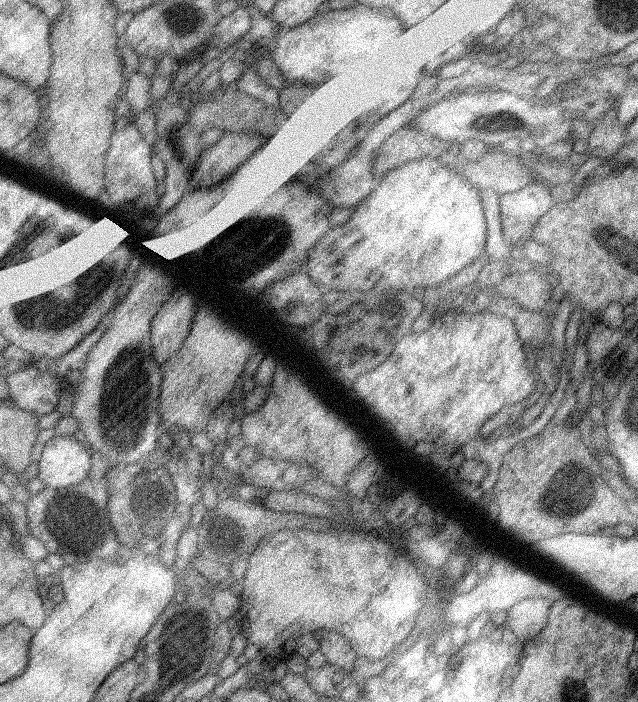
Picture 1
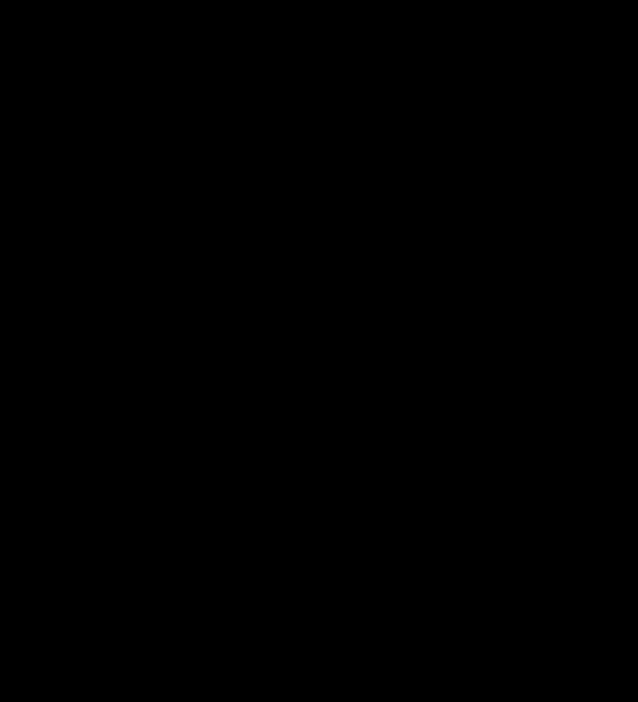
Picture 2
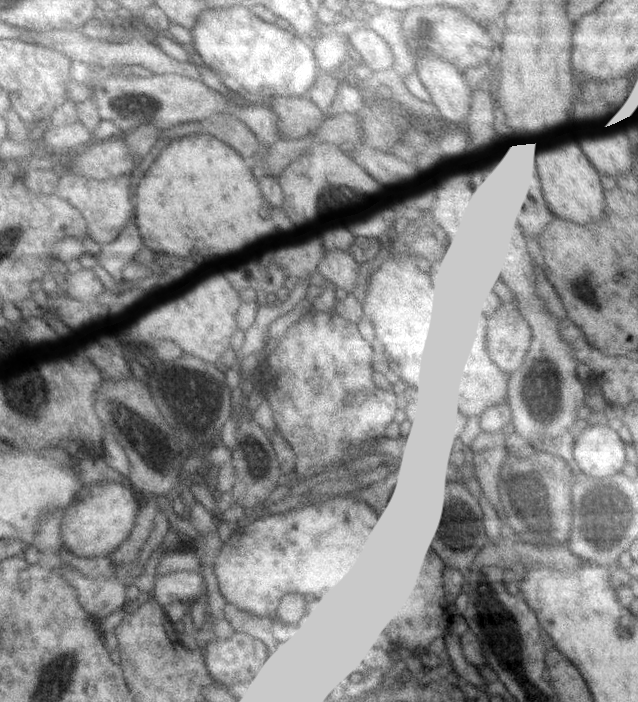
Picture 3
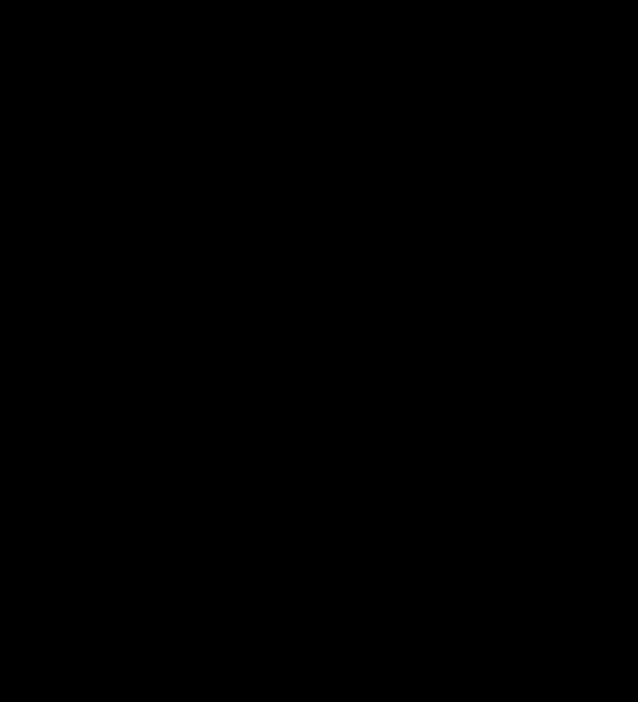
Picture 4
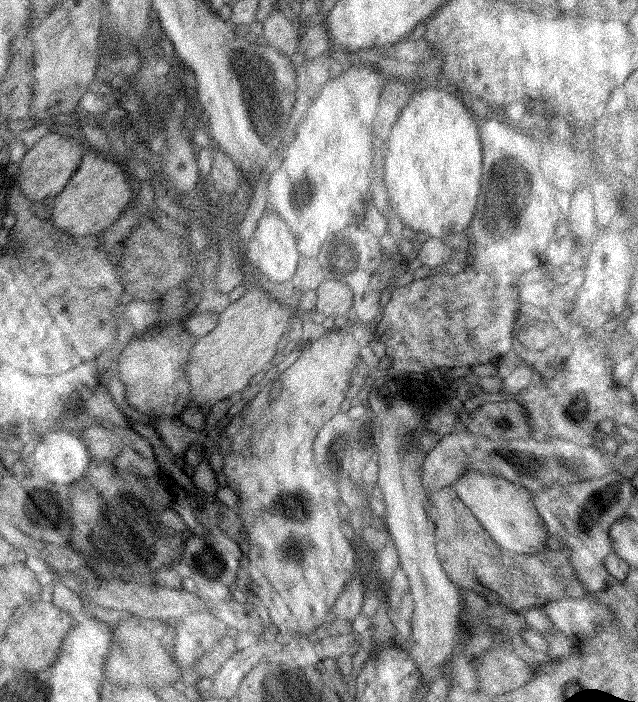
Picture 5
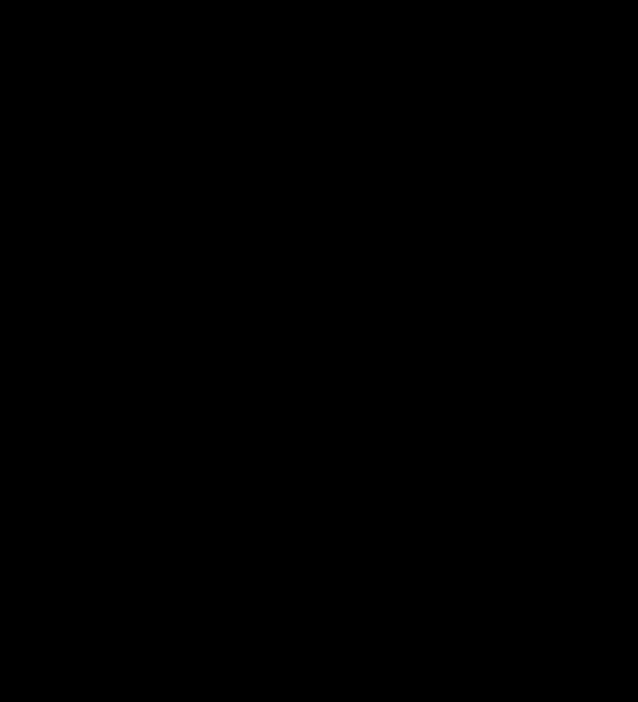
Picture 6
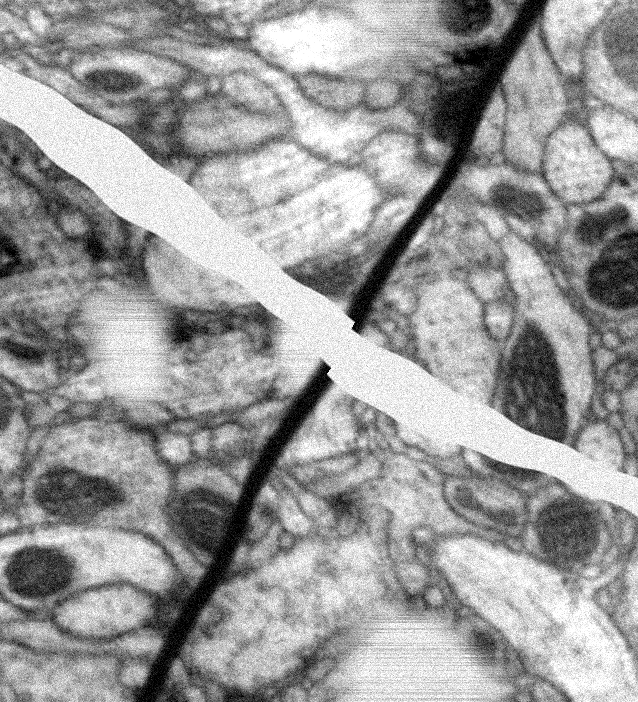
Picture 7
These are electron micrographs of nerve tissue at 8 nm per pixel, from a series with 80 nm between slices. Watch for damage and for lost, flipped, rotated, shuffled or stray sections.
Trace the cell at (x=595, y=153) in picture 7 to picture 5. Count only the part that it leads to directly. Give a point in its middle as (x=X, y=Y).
(x=92, y=199)

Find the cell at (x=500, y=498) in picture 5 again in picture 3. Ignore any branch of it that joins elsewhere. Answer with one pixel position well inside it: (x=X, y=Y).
(x=99, y=521)

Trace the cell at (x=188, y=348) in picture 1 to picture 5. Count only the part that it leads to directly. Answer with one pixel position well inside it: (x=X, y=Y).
(x=244, y=345)

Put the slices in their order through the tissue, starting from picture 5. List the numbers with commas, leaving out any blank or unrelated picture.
5, 3, 1, 7

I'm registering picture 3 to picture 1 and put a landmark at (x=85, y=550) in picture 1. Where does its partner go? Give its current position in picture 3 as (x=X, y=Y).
(x=595, y=546)

